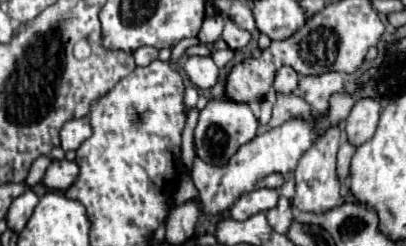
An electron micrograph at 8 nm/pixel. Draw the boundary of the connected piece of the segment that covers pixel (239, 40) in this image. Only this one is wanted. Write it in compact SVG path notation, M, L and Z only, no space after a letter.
M230 18L224 20L224 32L222 32L222 40L228 44L228 48L232 50L240 50L250 42L250 34L242 28L238 28Z

